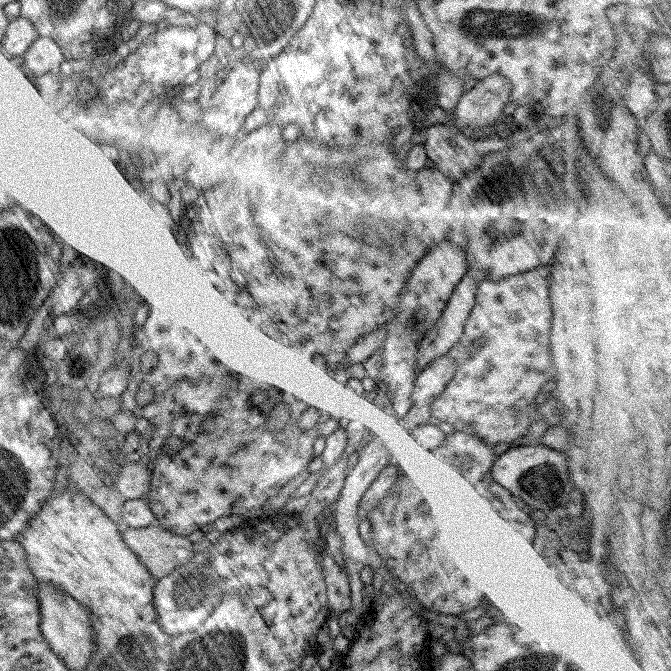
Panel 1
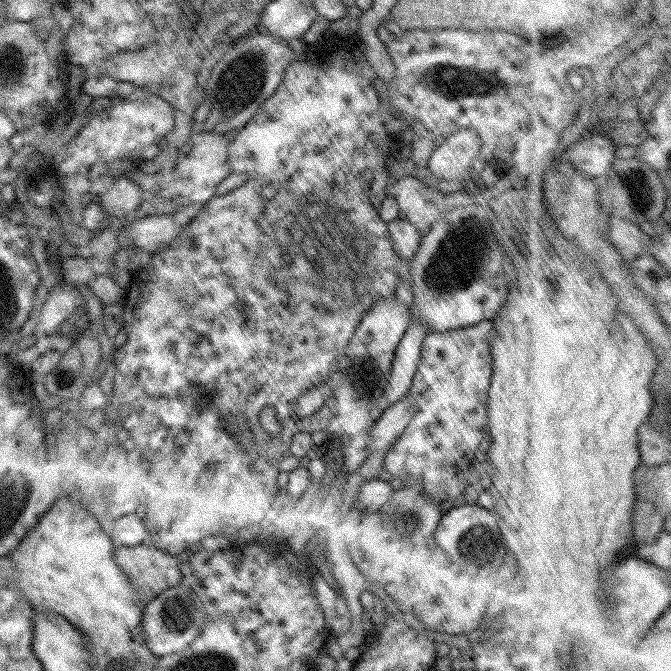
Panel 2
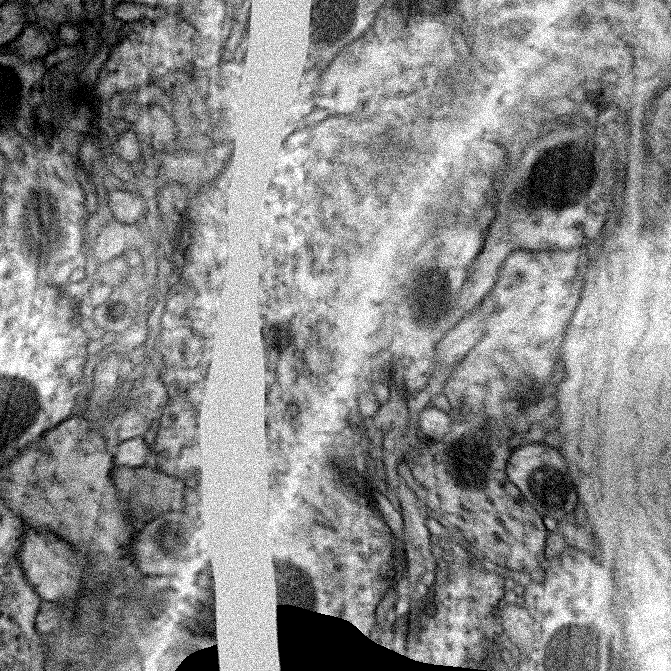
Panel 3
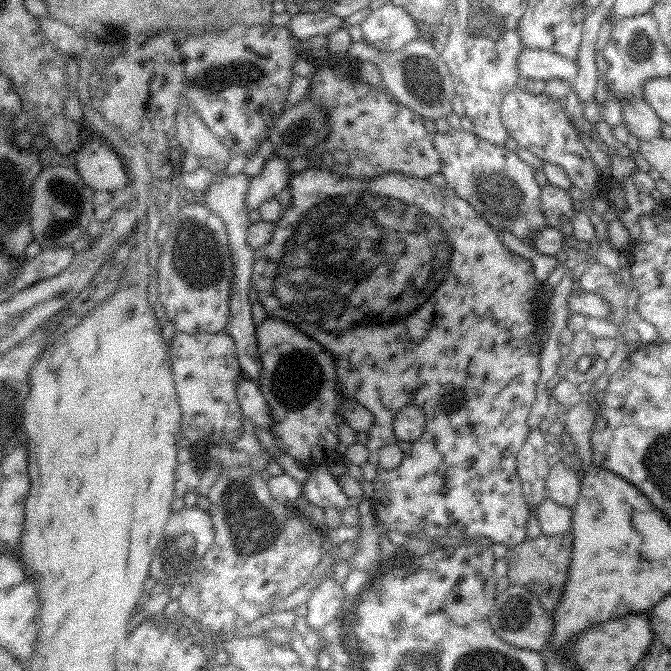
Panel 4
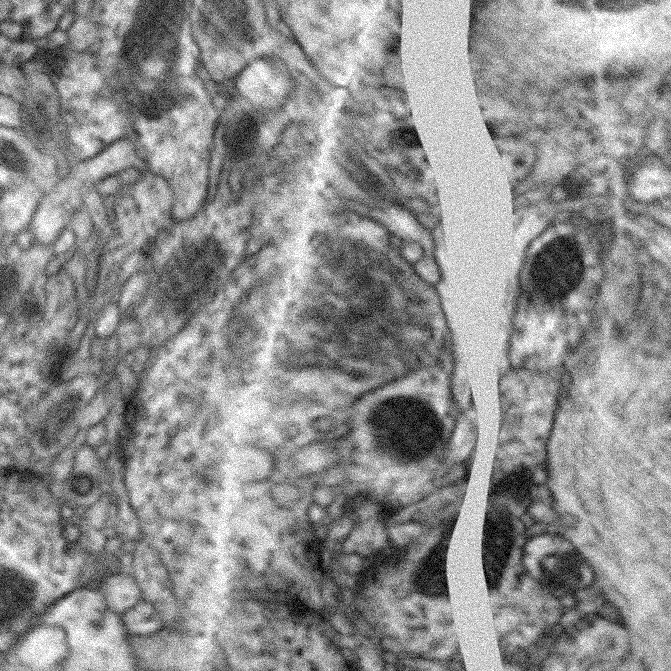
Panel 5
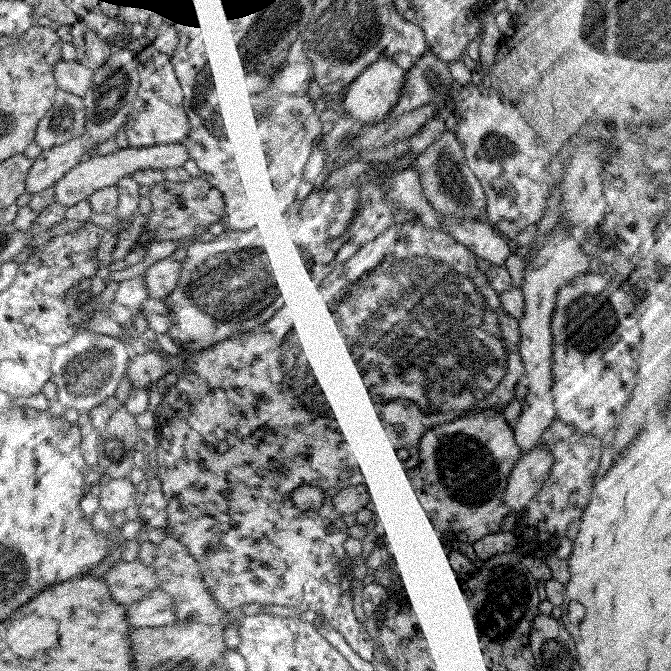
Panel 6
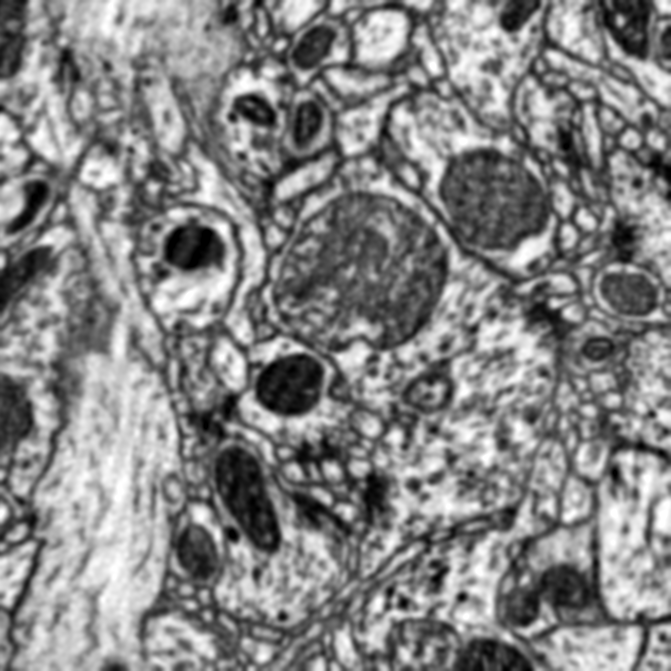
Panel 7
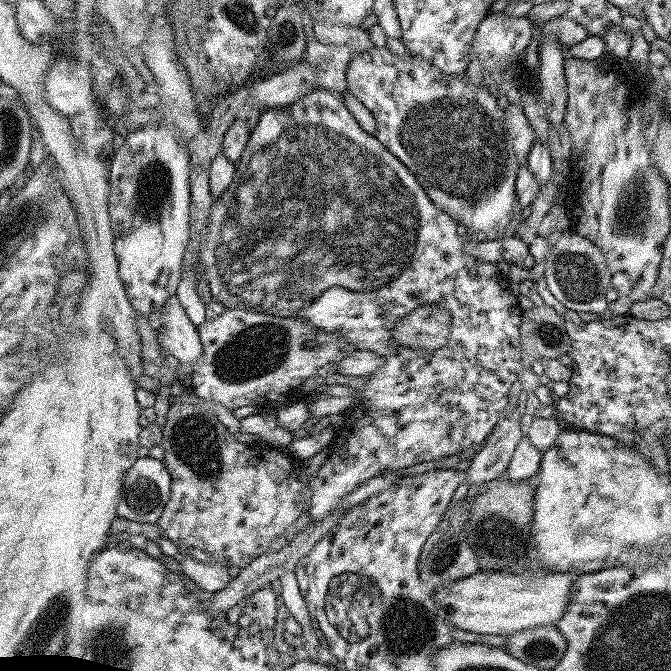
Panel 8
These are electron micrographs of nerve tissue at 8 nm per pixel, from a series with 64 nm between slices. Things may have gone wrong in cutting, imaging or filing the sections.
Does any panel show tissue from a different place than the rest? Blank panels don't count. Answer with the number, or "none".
none

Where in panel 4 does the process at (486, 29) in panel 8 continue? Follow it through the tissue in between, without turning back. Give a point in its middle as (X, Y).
(542, 125)

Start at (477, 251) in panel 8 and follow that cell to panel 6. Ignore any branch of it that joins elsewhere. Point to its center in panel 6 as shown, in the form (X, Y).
(146, 368)

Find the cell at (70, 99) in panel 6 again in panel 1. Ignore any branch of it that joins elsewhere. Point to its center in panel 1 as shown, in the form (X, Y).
(72, 3)

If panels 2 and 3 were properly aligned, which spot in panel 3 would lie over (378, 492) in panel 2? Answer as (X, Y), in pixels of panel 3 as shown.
(440, 422)

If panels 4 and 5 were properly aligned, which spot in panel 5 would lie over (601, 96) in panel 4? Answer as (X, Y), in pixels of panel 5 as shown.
(75, 201)

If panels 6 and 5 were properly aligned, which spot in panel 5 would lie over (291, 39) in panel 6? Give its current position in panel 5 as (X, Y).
(177, 23)

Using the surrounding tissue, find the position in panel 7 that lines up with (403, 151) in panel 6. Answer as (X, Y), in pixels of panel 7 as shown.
(349, 96)

